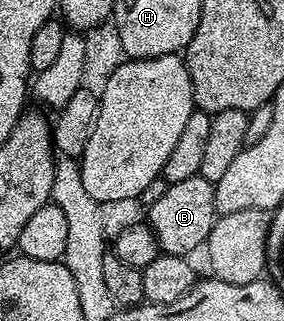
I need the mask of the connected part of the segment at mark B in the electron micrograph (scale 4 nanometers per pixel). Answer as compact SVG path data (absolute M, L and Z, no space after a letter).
M193 175L186 178L184 181L176 181L169 184L164 197L160 197L153 205L148 208L149 227L154 230L154 236L158 242L159 252L168 255L180 255L183 257L189 256L189 251L194 251L203 246L207 237L210 235L211 229L214 228L216 212L214 210L214 184L209 183L203 175Z

